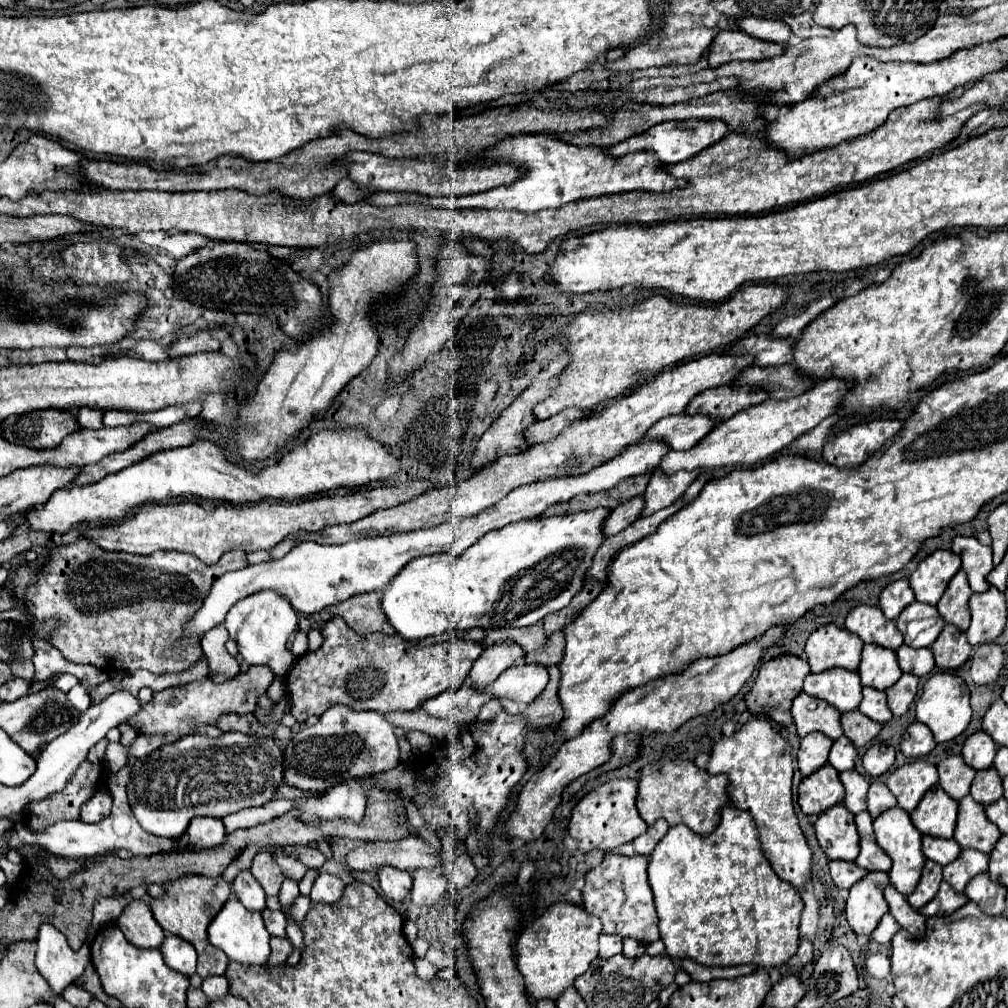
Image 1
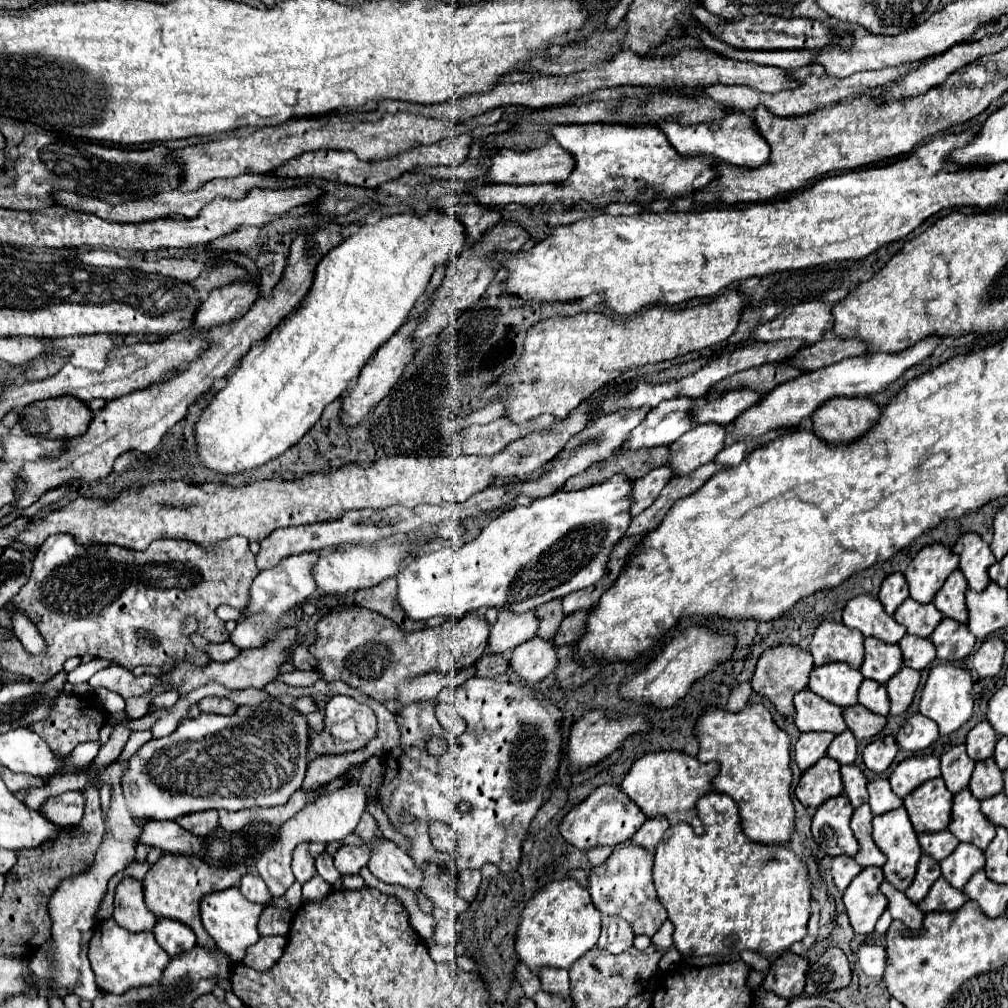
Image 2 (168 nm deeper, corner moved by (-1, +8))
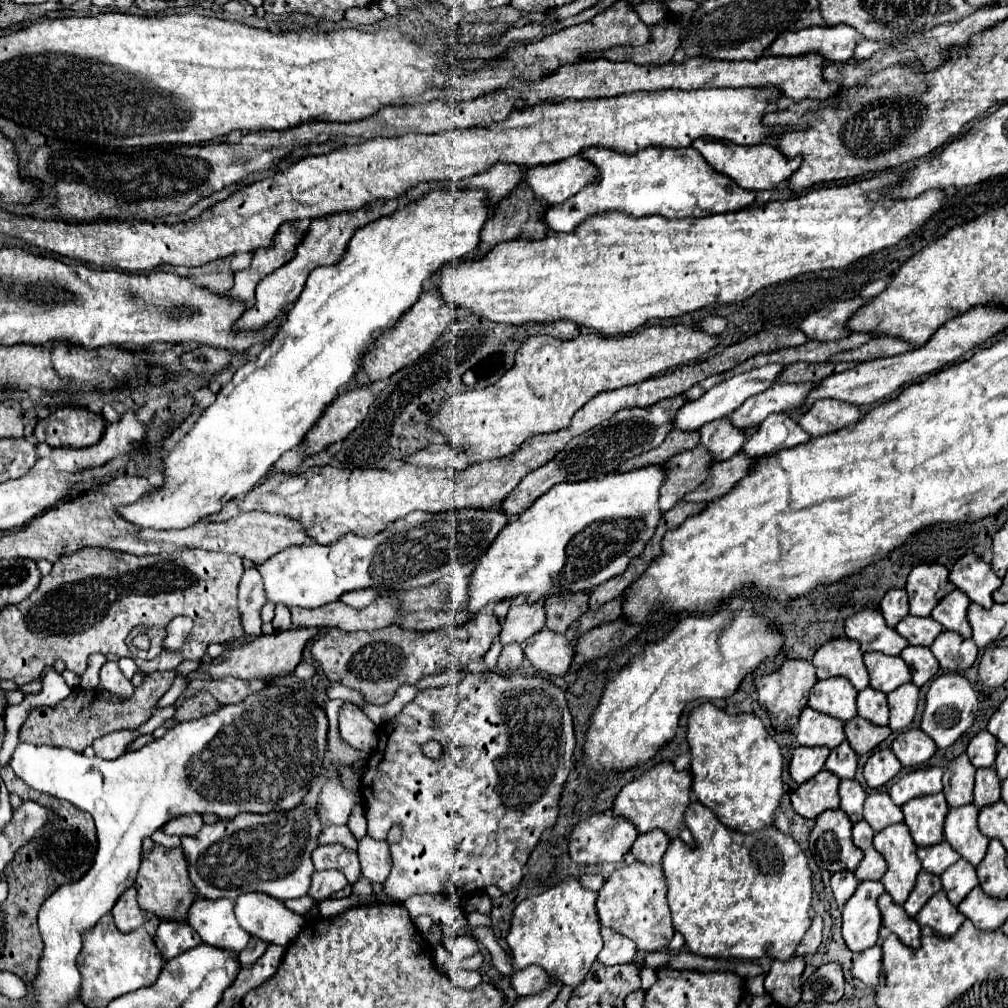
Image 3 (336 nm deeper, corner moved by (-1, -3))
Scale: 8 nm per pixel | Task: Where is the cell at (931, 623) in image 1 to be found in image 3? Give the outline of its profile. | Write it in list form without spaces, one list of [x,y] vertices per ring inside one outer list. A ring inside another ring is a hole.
[[[906,616],[898,622],[896,632],[904,636],[912,646],[930,646],[942,632],[942,626],[934,618]]]

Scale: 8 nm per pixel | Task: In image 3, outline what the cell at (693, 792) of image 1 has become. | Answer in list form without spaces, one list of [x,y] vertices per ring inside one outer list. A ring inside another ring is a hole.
[[[664,762],[664,764],[658,764],[652,770],[648,770],[638,780],[624,786],[614,802],[612,812],[616,816],[628,818],[636,826],[636,830],[642,834],[658,828],[658,830],[666,832],[670,838],[680,838],[686,844],[694,846],[694,838],[684,824],[684,810],[690,804],[690,786],[692,786],[692,778],[688,776],[686,770],[678,772],[678,770],[674,770],[674,766],[670,762]]]

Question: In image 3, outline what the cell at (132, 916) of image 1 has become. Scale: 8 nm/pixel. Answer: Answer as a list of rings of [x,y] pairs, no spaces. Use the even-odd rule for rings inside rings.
[[[128,888],[116,900],[116,904],[112,908],[112,916],[114,916],[114,922],[116,922],[120,932],[136,930],[138,926],[142,926],[146,922],[146,916],[144,916],[144,912],[140,910],[140,906],[136,902],[136,888]]]

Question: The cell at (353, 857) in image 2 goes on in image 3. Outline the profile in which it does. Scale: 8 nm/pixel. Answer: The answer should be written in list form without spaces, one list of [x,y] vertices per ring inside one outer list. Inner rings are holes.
[[[324,870],[324,872],[314,872],[312,874],[312,884],[308,888],[308,896],[312,896],[316,902],[328,900],[332,894],[340,892],[348,880],[340,870]]]

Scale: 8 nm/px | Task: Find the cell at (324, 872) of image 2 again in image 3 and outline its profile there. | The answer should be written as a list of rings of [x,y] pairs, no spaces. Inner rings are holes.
[[[342,844],[318,846],[312,854],[316,870],[340,870],[350,884],[354,884],[361,875],[357,852],[348,850]]]

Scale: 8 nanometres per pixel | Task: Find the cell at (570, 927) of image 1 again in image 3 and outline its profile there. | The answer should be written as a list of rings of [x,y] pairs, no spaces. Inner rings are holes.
[[[568,876],[540,896],[520,902],[512,916],[510,934],[506,936],[514,970],[536,964],[566,986],[582,984],[586,972],[590,972],[598,952],[602,950],[600,920],[598,910],[594,908],[596,900],[598,892],[582,888],[578,878]]]

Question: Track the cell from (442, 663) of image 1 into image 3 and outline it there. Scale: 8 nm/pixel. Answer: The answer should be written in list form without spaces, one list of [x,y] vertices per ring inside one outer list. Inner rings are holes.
[[[478,612],[462,626],[446,626],[434,632],[410,632],[406,628],[388,626],[374,632],[344,632],[330,628],[326,636],[312,646],[312,656],[320,662],[330,682],[340,682],[348,688],[360,690],[370,704],[386,704],[402,684],[416,684],[420,678],[440,674],[446,668],[466,668],[468,662],[484,656],[500,632],[496,614]]]

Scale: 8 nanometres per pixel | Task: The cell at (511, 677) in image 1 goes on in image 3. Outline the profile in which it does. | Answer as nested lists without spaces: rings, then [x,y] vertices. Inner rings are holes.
[[[542,628],[542,632],[530,636],[524,646],[526,658],[530,664],[548,676],[562,676],[568,672],[576,652],[574,644],[566,640],[564,634],[558,634],[554,630]]]

